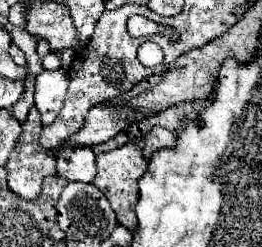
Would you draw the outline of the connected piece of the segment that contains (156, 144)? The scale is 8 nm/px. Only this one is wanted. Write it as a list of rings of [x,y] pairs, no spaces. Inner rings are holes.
[[[155,127],[147,137],[145,137],[145,149],[143,149],[143,155],[145,159],[151,159],[151,155],[159,149],[169,149],[169,147],[175,147],[177,143],[177,135],[163,129],[163,127]]]

